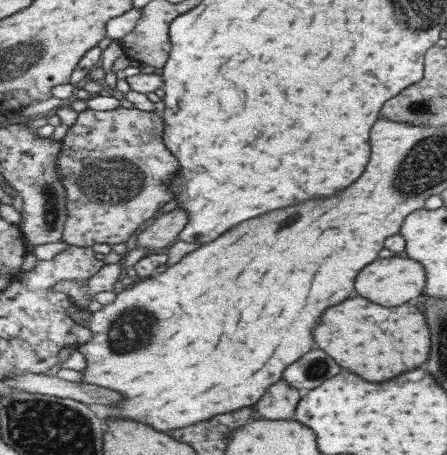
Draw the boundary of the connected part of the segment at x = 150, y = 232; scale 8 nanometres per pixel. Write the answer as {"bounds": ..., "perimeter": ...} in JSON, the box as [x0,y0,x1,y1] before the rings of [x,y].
{"bounds":[138,208,190,253],"perimeter":[[[177,208],[158,218],[138,237],[138,247],[149,248],[150,253],[166,251],[181,238],[182,232],[190,224],[186,210]]]}

